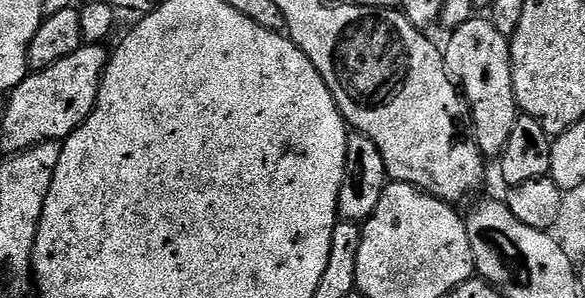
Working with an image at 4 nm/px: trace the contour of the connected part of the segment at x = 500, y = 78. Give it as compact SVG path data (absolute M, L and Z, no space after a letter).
M475 16L468 20L468 24L460 24L449 38L450 43L444 46L446 70L460 83L465 101L466 98L470 101L470 114L474 117L473 141L483 156L497 159L508 144L508 136L512 136L512 124L516 124L520 117L518 102L514 98L507 35L496 32L485 17Z

